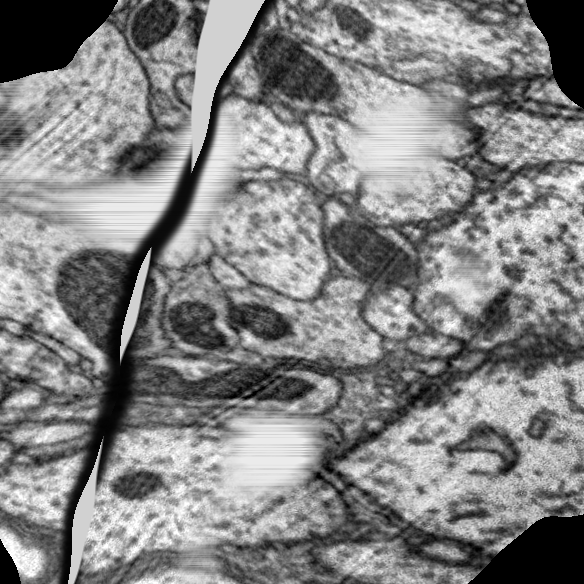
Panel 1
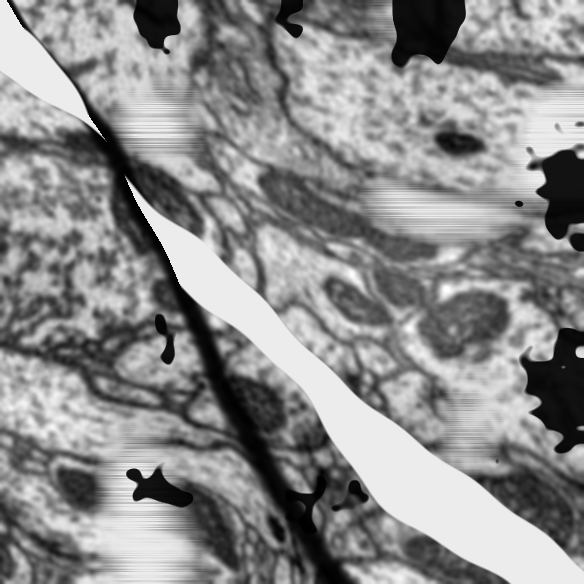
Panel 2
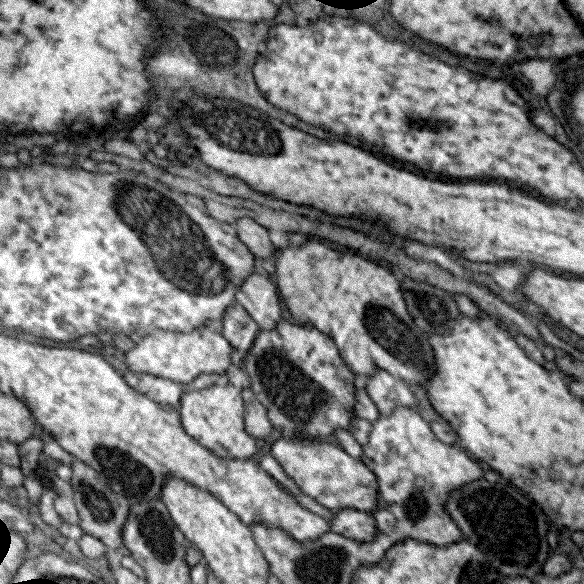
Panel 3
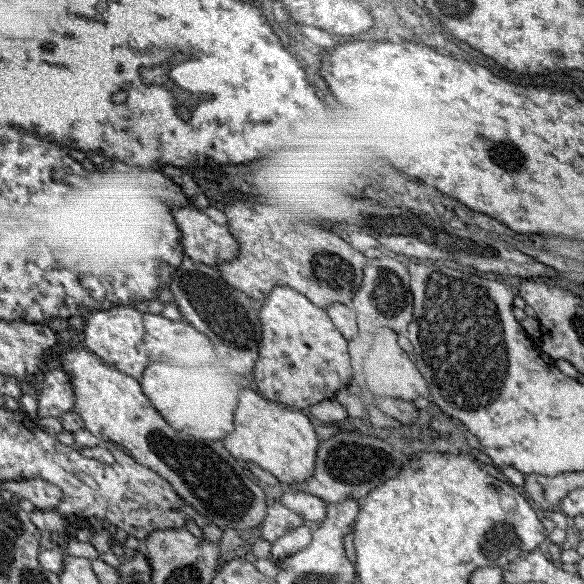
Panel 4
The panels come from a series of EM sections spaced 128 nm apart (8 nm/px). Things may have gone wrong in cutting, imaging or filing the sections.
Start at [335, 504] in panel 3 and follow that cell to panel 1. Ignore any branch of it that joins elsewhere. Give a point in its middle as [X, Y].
[249, 134]

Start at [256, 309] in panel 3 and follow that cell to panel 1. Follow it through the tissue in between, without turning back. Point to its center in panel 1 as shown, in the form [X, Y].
[393, 310]

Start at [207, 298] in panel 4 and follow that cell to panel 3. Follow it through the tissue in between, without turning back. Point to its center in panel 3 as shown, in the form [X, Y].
[239, 330]

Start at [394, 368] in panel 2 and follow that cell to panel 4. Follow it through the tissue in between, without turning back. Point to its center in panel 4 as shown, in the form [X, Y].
[342, 316]

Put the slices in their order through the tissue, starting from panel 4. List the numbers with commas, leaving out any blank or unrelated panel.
4, 1, 2, 3

